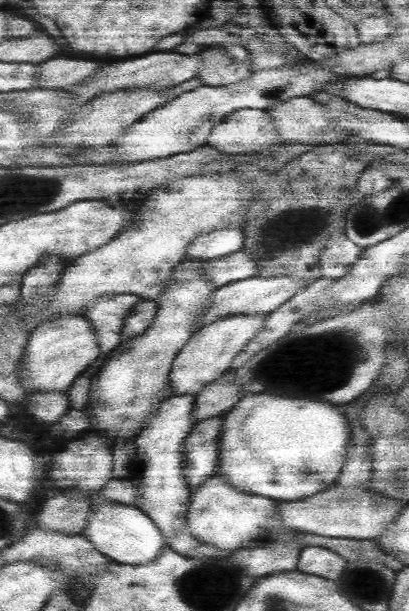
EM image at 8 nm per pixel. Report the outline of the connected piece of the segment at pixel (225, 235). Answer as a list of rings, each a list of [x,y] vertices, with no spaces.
[[[239,228],[211,231],[209,236],[193,239],[186,248],[188,258],[214,259],[237,251],[242,251],[243,232]]]

